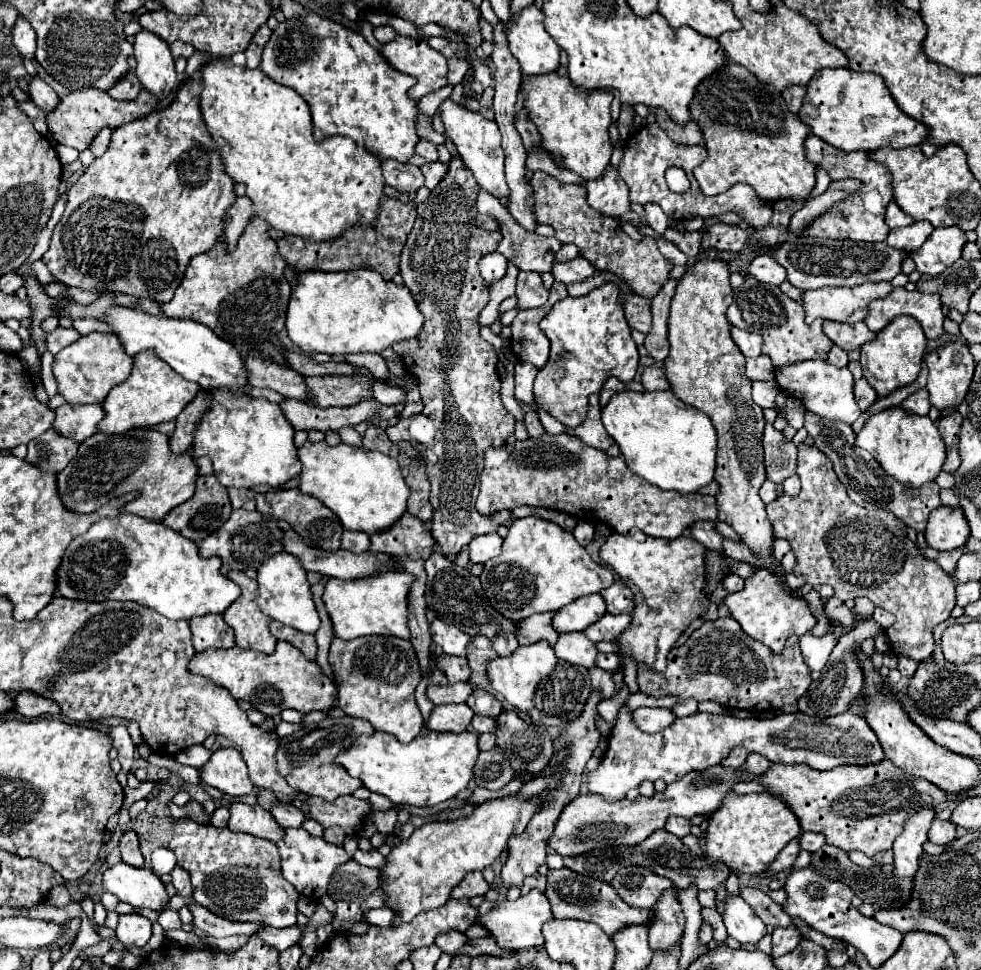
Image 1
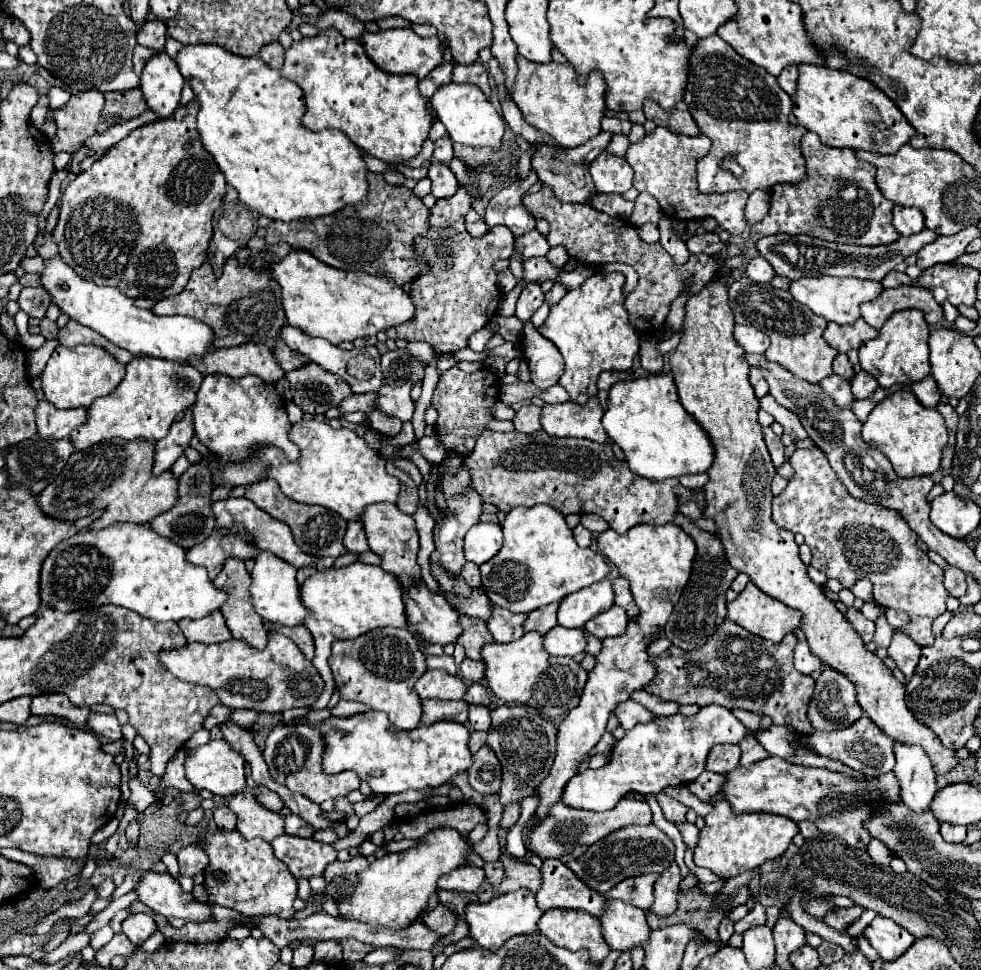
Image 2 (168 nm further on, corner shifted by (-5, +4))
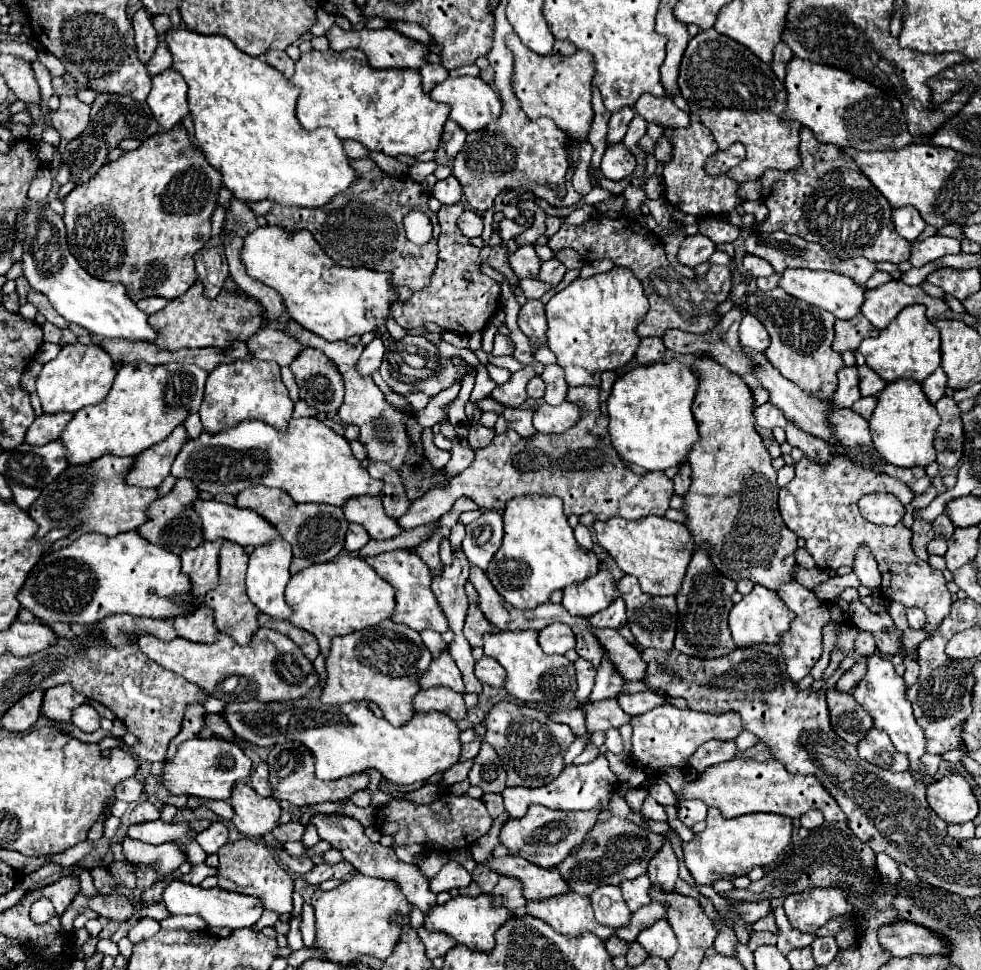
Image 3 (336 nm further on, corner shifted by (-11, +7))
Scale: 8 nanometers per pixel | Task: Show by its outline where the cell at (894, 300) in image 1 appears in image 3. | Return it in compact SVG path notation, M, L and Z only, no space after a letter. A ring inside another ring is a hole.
M890 280L866 294L862 314L878 330L884 330L902 308L912 304L924 304L928 308L926 316L932 322L938 320L948 310L948 304L944 300L928 296L920 286L908 286L902 280Z

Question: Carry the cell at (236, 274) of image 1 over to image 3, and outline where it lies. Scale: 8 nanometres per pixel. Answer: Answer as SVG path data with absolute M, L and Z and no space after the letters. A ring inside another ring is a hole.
M196 282L186 294L168 300L166 308L158 310L148 318L156 330L160 330L160 338L156 344L160 348L180 350L180 348L228 348L234 340L248 340L260 328L266 326L264 308L256 298L250 298L244 292L230 292L222 290L214 300L204 296L204 284Z

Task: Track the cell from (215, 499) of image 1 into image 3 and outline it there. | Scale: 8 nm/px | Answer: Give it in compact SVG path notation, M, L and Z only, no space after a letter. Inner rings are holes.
M178 478L172 492L158 498L148 508L148 522L138 528L138 534L144 536L152 544L158 544L158 546L164 546L164 548L172 550L174 554L182 554L186 548L200 546L204 542L204 536L202 536L200 516L194 510L194 500L198 500L196 484L188 478Z

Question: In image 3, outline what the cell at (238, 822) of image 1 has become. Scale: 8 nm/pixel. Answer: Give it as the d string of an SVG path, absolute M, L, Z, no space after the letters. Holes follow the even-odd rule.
M248 782L234 786L230 804L236 812L234 826L254 838L262 838L280 826L280 804L274 798L262 798Z

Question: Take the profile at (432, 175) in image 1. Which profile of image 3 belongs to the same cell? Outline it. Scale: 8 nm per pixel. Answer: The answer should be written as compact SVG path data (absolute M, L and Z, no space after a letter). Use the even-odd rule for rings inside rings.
M448 176L444 180L438 180L436 186L434 186L434 192L432 192L434 198L438 198L442 204L456 204L462 200L462 186L460 182L456 180L456 176Z

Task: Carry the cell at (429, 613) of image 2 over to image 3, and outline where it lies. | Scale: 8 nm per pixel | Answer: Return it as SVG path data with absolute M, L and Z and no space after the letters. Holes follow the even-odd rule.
M392 550L392 552L384 552L372 558L364 558L386 582L390 582L396 590L396 614L392 616L392 620L406 624L408 628L422 632L422 630L434 630L434 632L448 632L448 620L436 600L436 596L430 590L430 568L422 562L422 558L414 552L406 552L406 550Z

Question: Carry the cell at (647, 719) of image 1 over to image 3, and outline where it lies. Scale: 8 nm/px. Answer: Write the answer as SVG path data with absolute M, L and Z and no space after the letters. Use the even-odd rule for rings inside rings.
M616 698L586 704L584 712L586 712L586 728L590 734L596 730L606 732L610 728L620 728L624 724L630 724L632 720L632 716L620 708Z

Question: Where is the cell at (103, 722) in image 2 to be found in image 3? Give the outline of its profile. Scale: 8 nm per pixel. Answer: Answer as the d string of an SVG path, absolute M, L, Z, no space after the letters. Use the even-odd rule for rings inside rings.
M84 704L76 708L76 714L72 714L72 724L82 732L96 732L100 728L100 714L90 704Z

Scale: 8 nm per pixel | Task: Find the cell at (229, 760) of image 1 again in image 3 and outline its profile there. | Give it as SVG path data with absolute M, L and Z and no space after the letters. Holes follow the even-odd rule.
M194 738L184 742L176 758L168 762L162 770L162 778L166 788L172 794L188 794L198 798L212 798L212 800L226 800L232 794L232 786L236 782L244 782L250 778L250 758L242 752L242 748L234 742L228 742L224 738Z

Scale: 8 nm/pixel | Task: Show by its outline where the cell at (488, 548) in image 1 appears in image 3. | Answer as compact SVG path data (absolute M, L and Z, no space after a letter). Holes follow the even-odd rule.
M494 510L484 512L478 520L466 526L466 538L462 542L464 554L474 566L486 570L488 562L502 544L502 536L504 536L504 524L500 512Z

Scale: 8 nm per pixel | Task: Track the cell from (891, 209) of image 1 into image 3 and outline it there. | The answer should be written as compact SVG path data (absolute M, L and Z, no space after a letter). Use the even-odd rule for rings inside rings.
M912 206L892 210L892 220L894 220L896 232L902 234L910 242L926 228L924 218L920 214L916 214L916 208L912 208Z

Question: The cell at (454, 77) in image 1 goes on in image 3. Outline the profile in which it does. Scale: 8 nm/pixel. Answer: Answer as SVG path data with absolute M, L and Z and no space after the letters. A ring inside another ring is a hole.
M428 64L428 66L422 66L420 68L420 74L422 74L422 88L426 94L430 94L430 90L444 82L448 78L448 70L442 66L442 64Z

